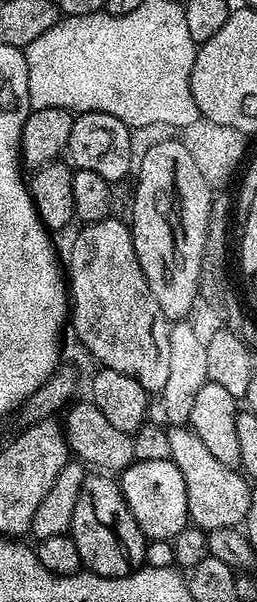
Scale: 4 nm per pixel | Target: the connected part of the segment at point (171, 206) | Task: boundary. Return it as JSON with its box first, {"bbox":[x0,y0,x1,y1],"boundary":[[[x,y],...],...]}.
{"bbox":[131,140,213,322],"boundary":[[[159,140],[143,157],[138,157],[137,172],[139,181],[135,184],[135,201],[131,204],[131,241],[137,254],[137,262],[145,274],[145,282],[149,282],[149,290],[161,306],[168,321],[179,322],[191,307],[197,304],[199,296],[199,275],[201,274],[201,258],[206,246],[207,227],[213,207],[211,201],[212,185],[208,184],[194,161],[193,154],[186,148],[184,141]]]}

